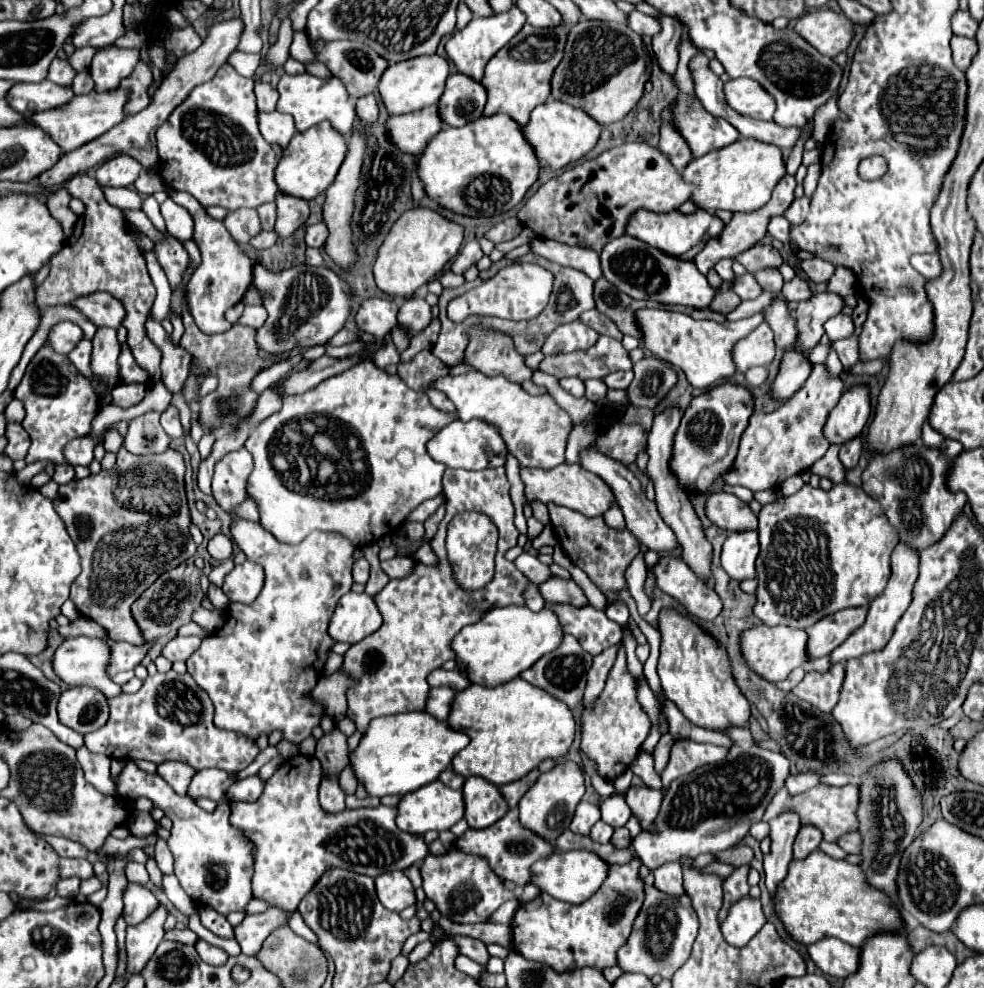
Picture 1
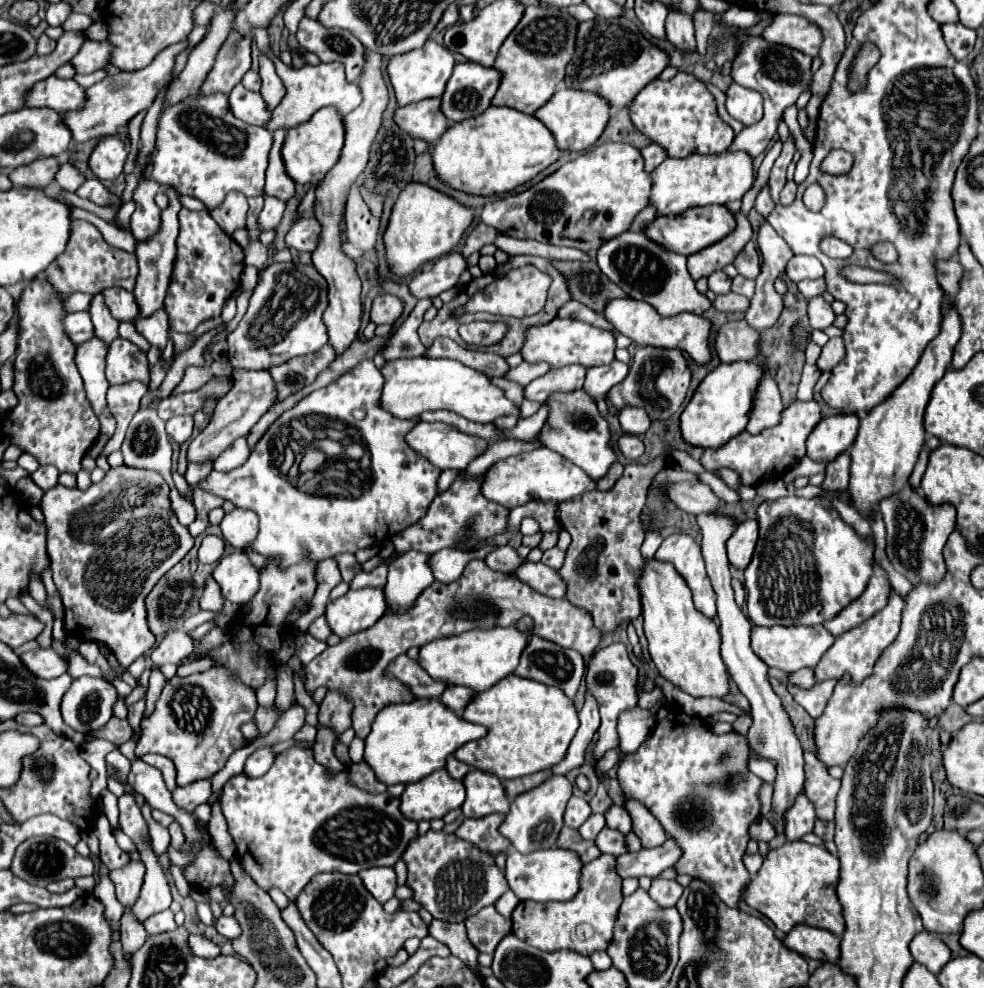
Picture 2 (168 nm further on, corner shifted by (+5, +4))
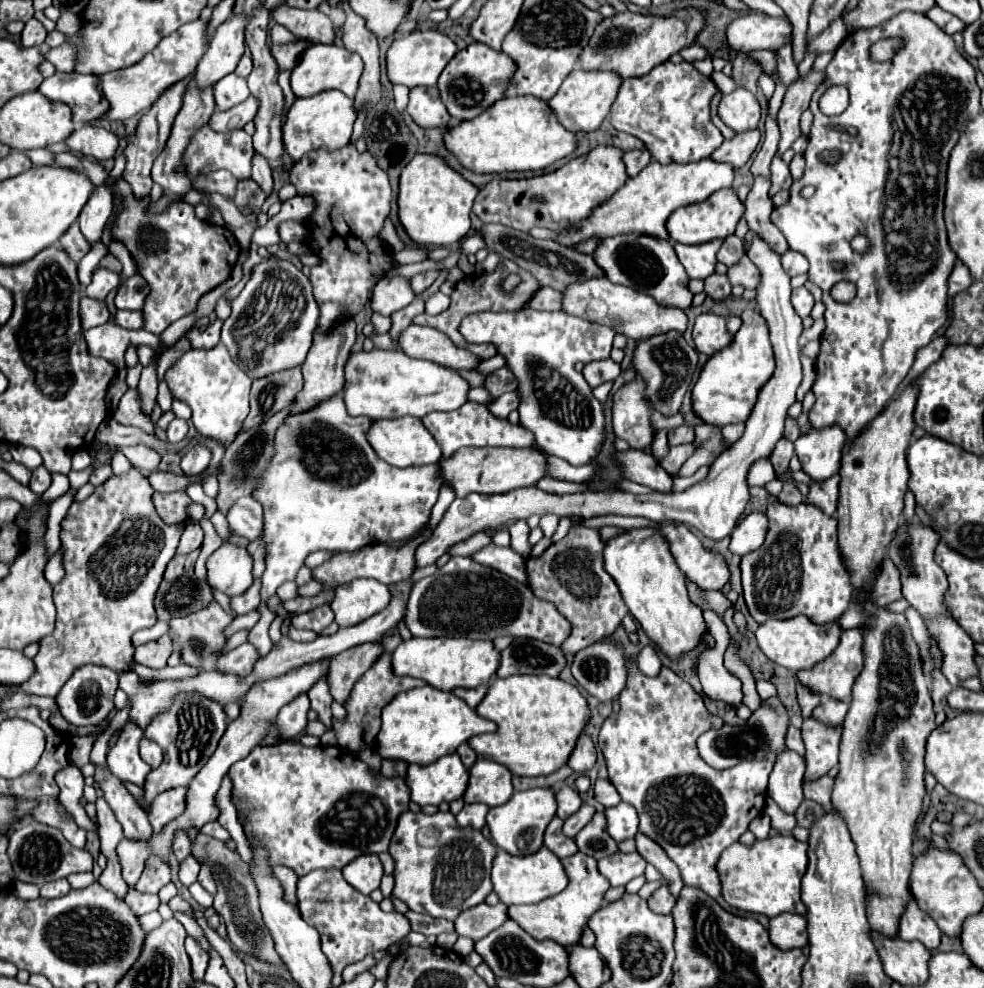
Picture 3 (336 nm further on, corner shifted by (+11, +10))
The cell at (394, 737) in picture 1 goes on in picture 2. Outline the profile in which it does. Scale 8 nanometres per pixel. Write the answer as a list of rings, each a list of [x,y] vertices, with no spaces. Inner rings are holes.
[[[416,699],[414,703],[388,705],[372,723],[370,735],[364,739],[364,761],[384,785],[416,783],[446,765],[446,757],[468,741],[484,737],[484,727],[474,725],[446,709],[438,699]]]

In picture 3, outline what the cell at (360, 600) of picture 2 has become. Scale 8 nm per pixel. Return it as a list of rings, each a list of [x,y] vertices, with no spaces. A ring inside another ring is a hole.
[[[354,579],[336,589],[332,611],[340,627],[350,627],[386,609],[390,599],[388,585],[376,579]]]

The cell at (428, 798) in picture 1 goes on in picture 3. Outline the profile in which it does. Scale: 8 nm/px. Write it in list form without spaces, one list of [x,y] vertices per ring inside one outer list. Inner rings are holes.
[[[458,753],[440,757],[430,765],[410,765],[406,781],[410,787],[410,799],[422,805],[440,805],[442,801],[454,801],[464,795],[470,773],[462,765]]]

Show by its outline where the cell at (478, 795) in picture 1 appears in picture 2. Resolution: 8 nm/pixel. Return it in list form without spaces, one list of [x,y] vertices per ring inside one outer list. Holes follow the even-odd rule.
[[[470,769],[462,779],[466,787],[466,801],[462,803],[464,817],[486,817],[492,813],[508,813],[508,799],[500,779],[492,773]]]

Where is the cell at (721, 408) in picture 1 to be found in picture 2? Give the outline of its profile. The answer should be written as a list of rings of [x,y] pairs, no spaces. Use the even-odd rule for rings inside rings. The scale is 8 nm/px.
[[[756,361],[750,363],[722,363],[712,369],[702,383],[698,385],[696,393],[692,395],[690,403],[680,415],[680,433],[682,439],[692,447],[702,449],[718,449],[728,439],[736,437],[740,431],[746,429],[750,403],[754,401],[754,391],[758,387],[762,373]]]

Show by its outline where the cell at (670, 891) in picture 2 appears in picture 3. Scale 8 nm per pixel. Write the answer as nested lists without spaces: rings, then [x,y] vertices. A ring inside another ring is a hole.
[[[662,885],[662,887],[648,899],[648,905],[650,905],[650,909],[652,909],[654,913],[658,913],[658,915],[670,915],[672,909],[674,909],[674,905],[676,905],[676,899],[670,895],[668,887]]]

